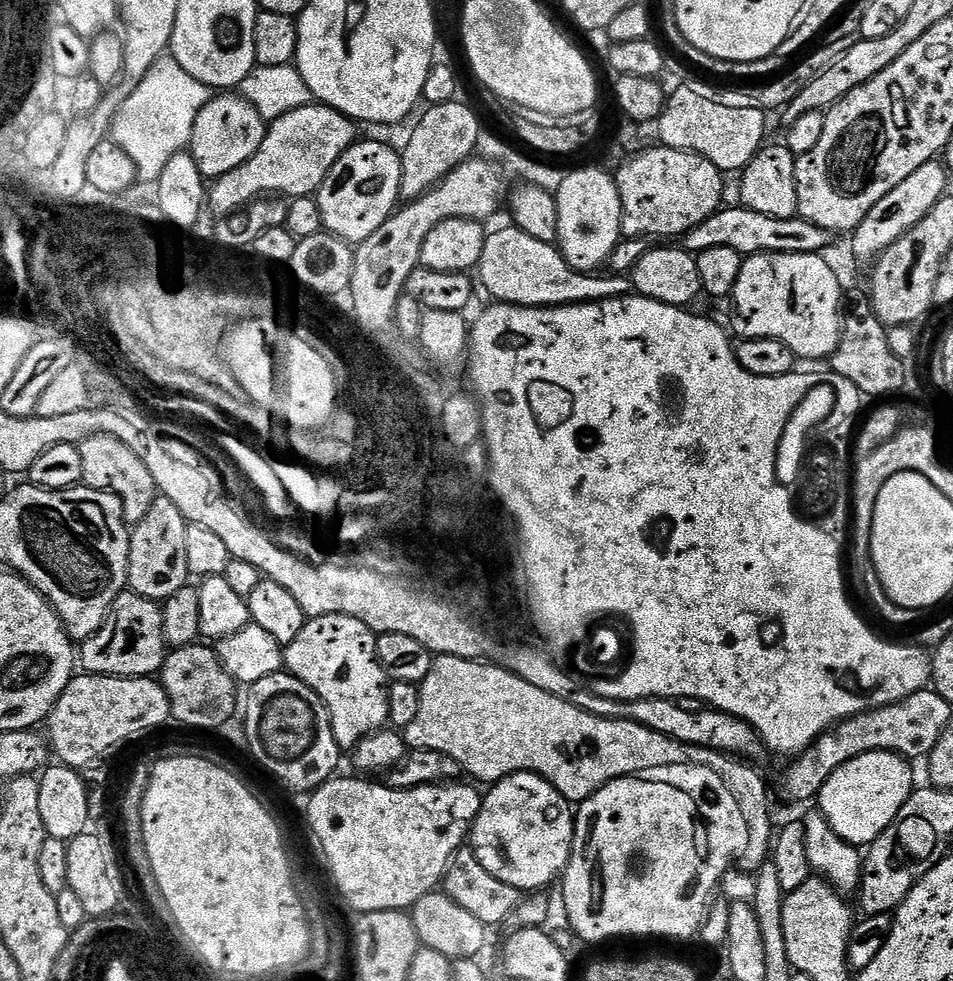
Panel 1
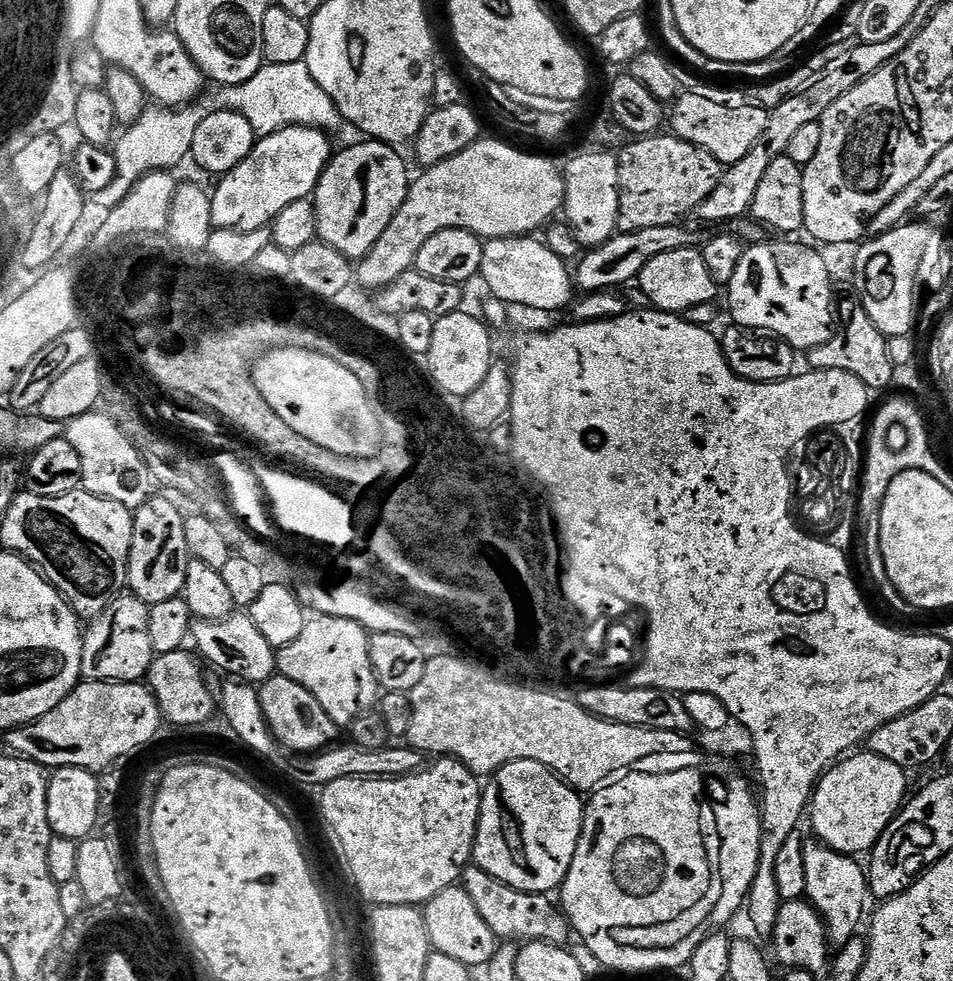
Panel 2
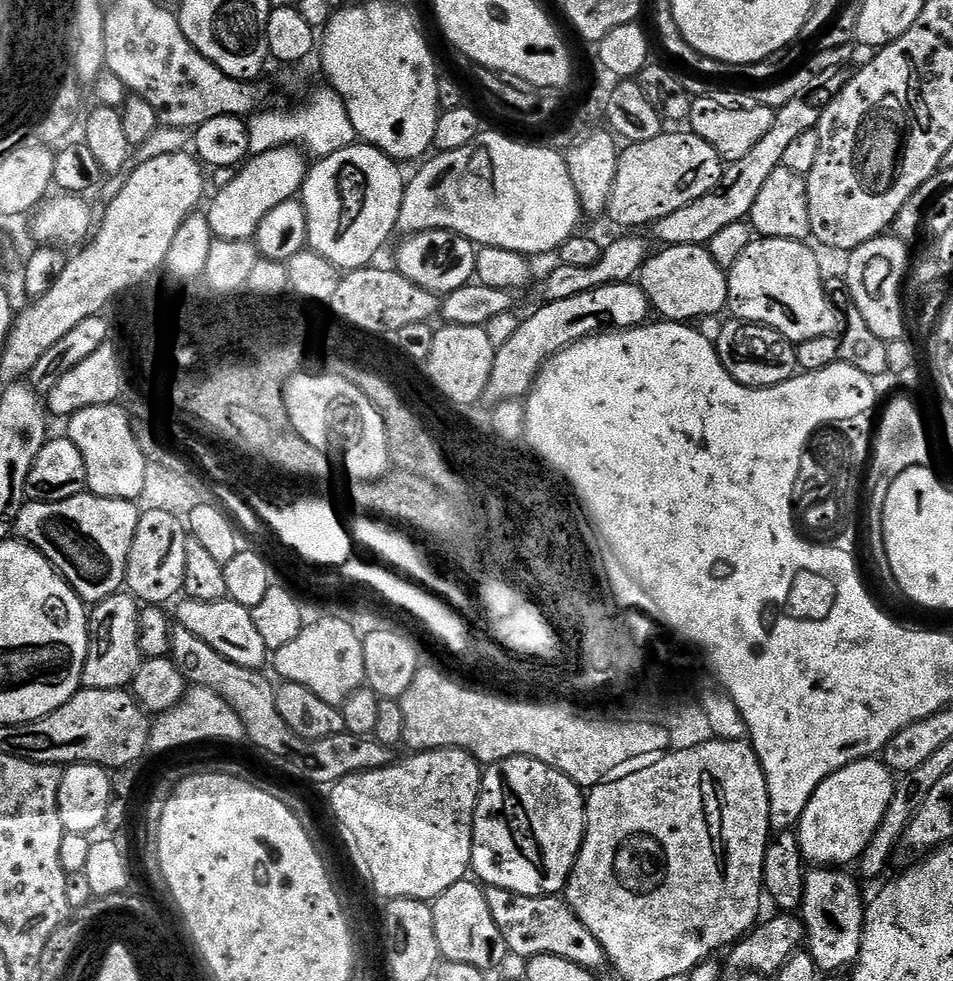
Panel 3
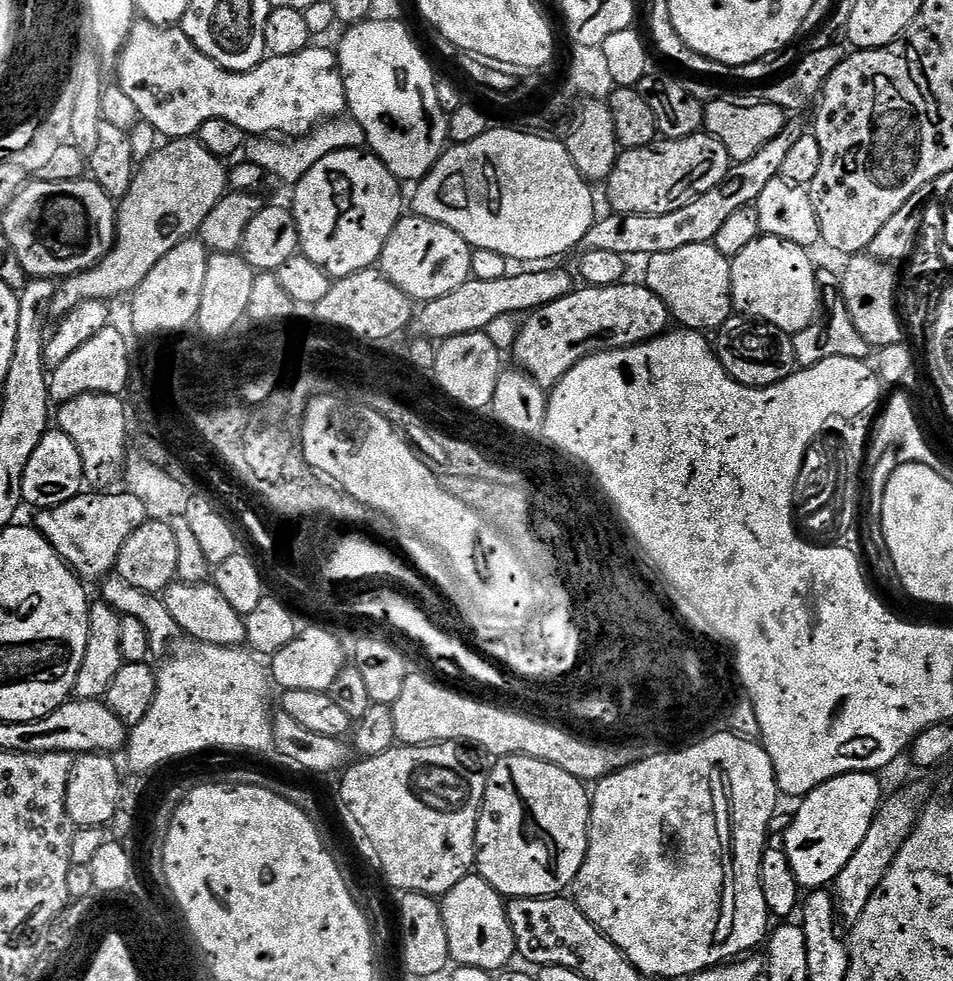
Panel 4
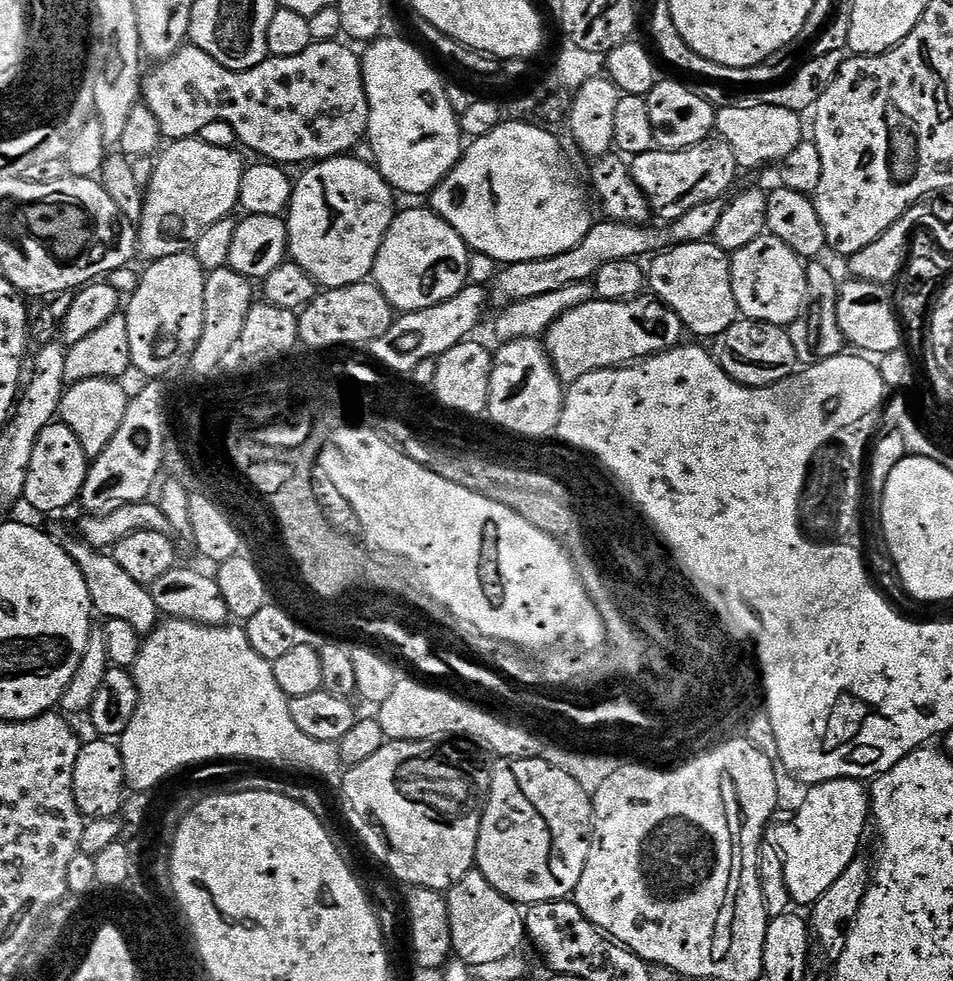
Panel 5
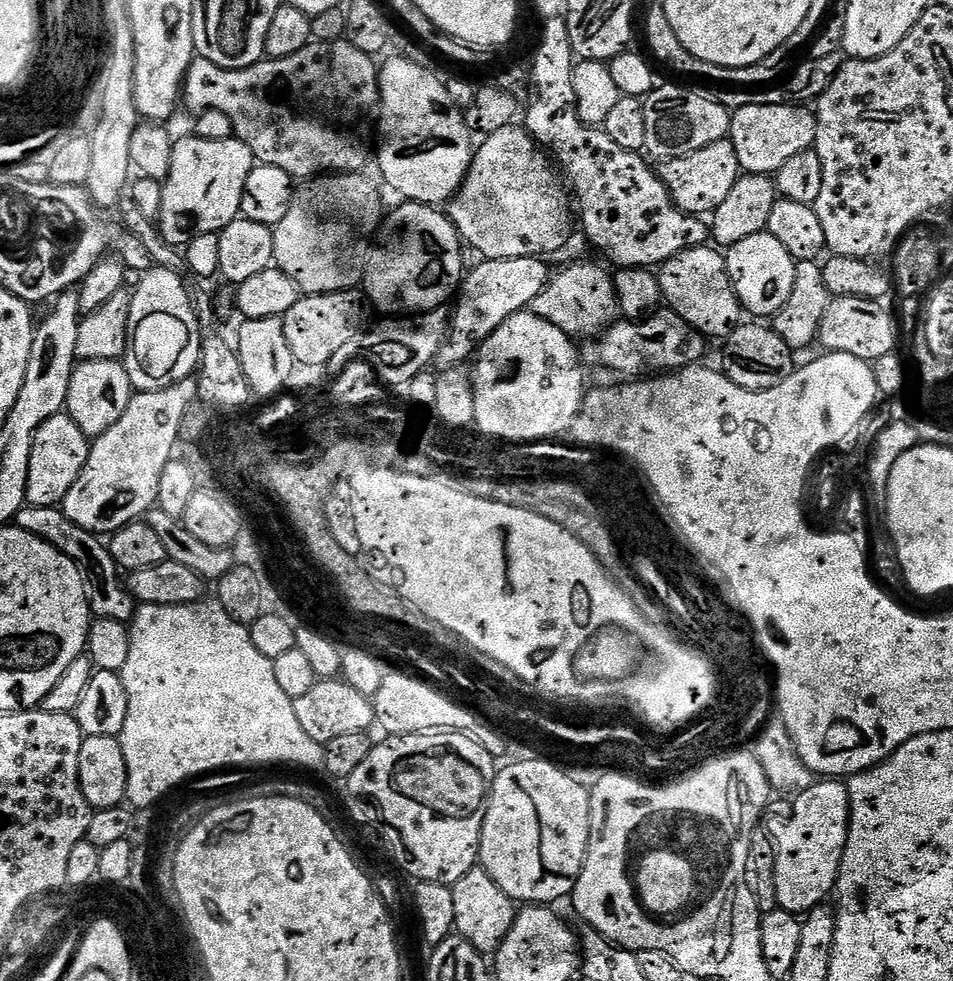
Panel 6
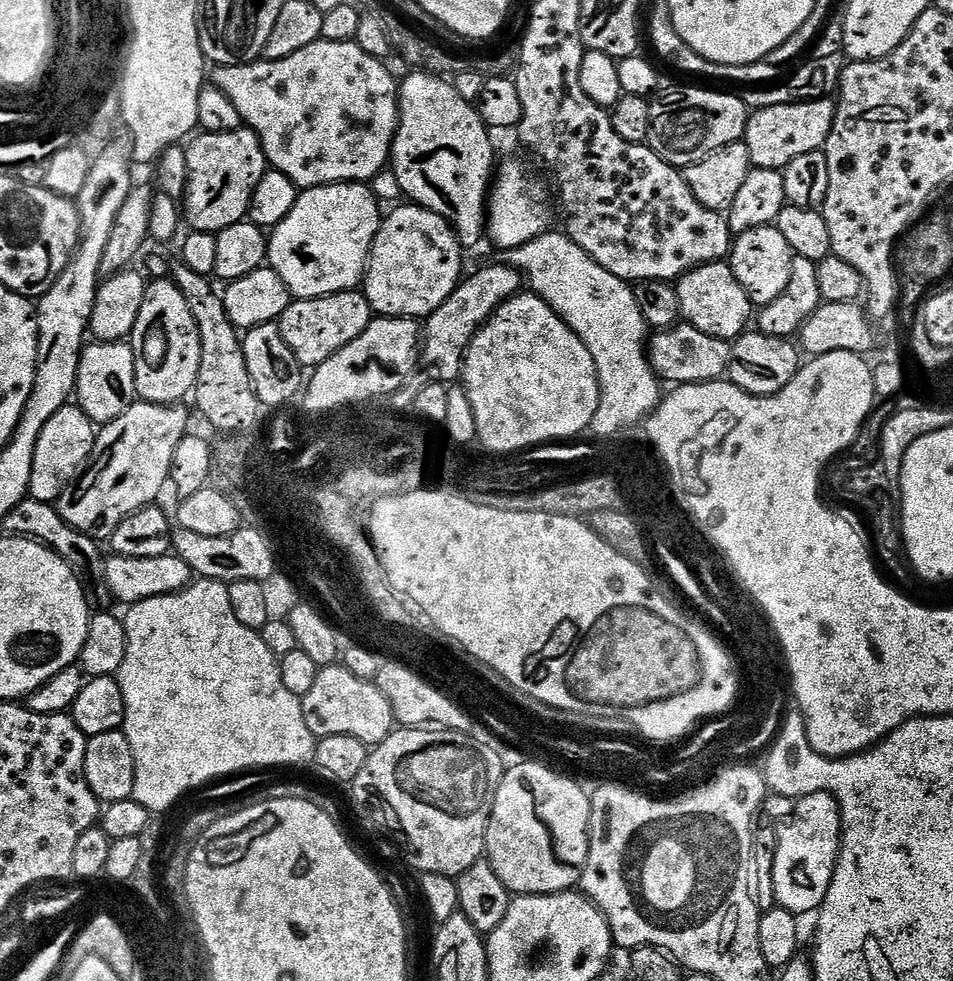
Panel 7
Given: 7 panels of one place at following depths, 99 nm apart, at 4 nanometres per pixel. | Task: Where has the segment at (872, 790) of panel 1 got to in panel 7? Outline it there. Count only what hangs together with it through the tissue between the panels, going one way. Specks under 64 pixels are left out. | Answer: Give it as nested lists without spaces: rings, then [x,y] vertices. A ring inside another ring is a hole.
[[[828,792],[801,796],[795,804],[796,809],[792,812],[792,821],[780,832],[780,841],[776,844],[776,857],[772,860],[770,875],[774,882],[774,894],[779,907],[797,914],[815,913],[824,903],[826,894],[830,890],[830,882],[834,878],[836,869],[836,859],[840,857],[840,807]]]

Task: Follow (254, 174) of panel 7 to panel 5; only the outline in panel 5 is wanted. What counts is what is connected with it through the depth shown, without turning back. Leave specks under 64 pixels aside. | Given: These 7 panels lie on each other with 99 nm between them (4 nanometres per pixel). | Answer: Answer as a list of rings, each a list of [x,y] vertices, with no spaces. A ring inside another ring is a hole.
[[[198,138],[190,140],[173,140],[159,153],[158,159],[156,160],[156,169],[150,178],[150,186],[146,189],[144,194],[144,209],[138,221],[138,252],[141,257],[145,256],[145,261],[151,262],[153,260],[161,260],[162,258],[170,258],[170,254],[182,254],[183,252],[189,251],[189,249],[195,245],[196,240],[202,238],[202,234],[206,234],[206,230],[210,230],[210,226],[214,226],[214,222],[227,220],[233,215],[232,211],[237,211],[240,203],[242,174],[246,167],[246,160],[243,160],[238,153],[239,151],[230,148],[206,146],[206,142],[202,142]]]

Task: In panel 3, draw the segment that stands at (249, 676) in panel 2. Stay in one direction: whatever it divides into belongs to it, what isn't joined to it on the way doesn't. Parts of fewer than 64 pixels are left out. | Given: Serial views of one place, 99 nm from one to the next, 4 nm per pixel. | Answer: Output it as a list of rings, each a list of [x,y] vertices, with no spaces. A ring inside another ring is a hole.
[[[184,598],[176,606],[175,623],[179,627],[190,630],[190,634],[202,638],[202,642],[206,642],[206,646],[210,646],[213,650],[218,650],[222,658],[243,668],[260,670],[265,667],[263,664],[266,664],[269,659],[270,650],[266,642],[262,642],[262,636],[258,634],[258,626],[254,626],[251,608],[238,606],[238,602],[227,598],[218,602],[202,602]]]

